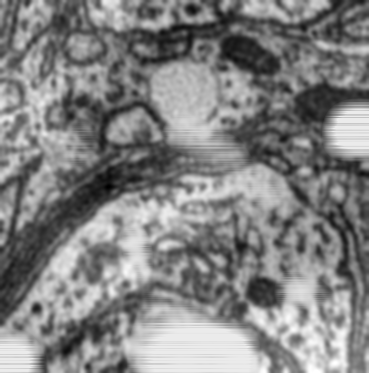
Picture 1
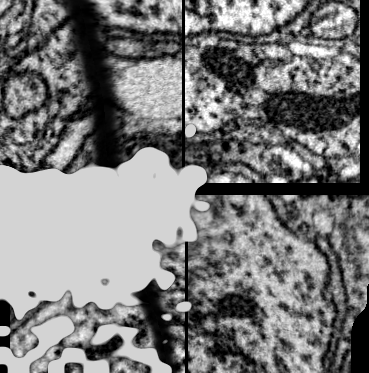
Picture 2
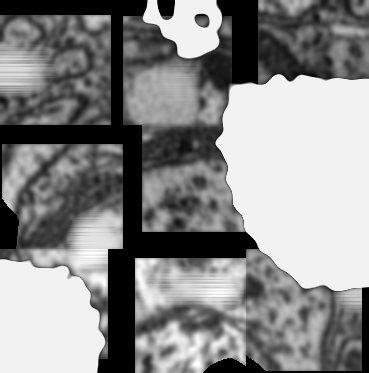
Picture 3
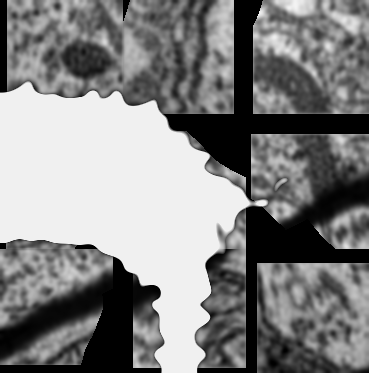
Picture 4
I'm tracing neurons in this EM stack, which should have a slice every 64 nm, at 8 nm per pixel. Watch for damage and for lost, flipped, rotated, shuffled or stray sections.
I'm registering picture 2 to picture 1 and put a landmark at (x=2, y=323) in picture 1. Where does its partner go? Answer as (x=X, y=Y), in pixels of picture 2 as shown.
(x=32, y=316)

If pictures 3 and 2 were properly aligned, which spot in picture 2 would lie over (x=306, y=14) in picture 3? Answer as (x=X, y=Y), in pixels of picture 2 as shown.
(x=270, y=36)

